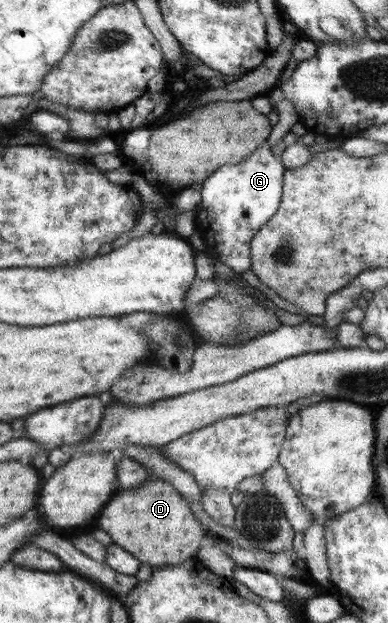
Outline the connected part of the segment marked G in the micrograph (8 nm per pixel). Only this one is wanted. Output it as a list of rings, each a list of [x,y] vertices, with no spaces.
[[[266,143],[252,152],[244,161],[234,165],[220,166],[210,177],[202,182],[201,202],[196,206],[197,228],[203,232],[202,238],[208,250],[216,250],[214,256],[222,260],[225,266],[229,266],[237,274],[242,274],[251,268],[251,239],[271,220],[278,211],[282,197],[283,177],[286,168],[282,160],[273,155],[271,147]]]

